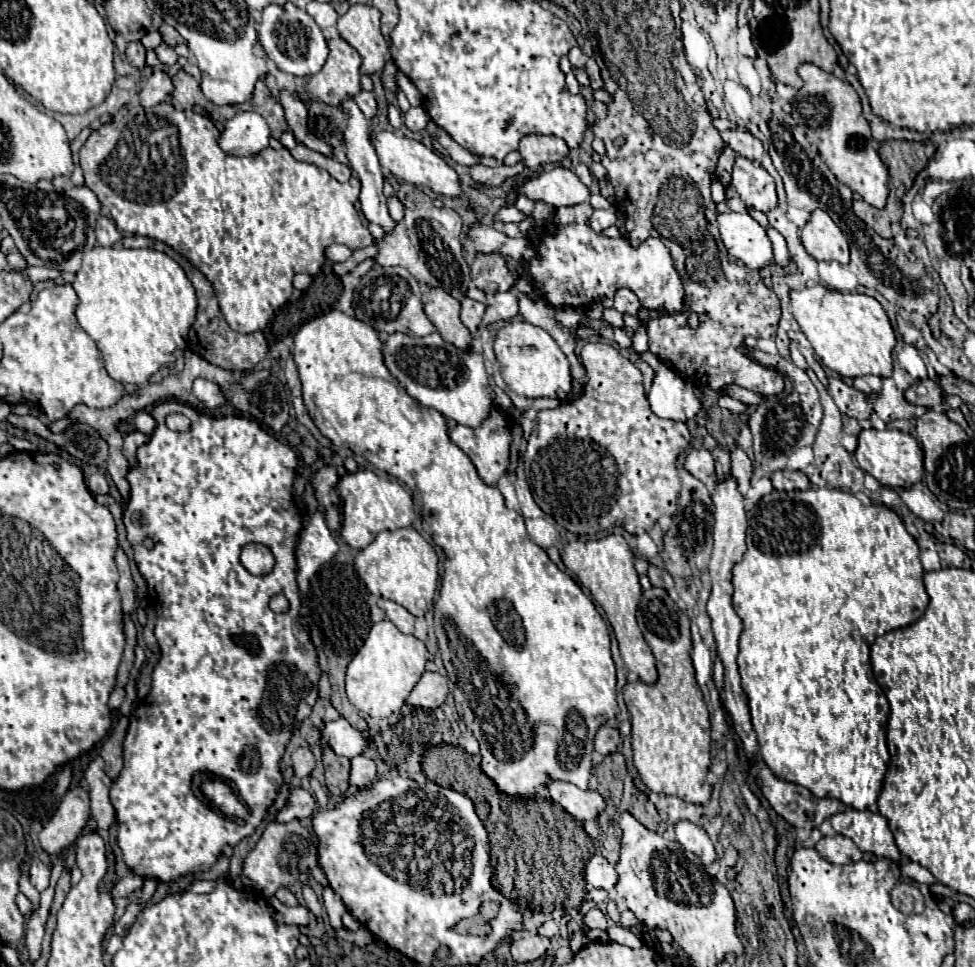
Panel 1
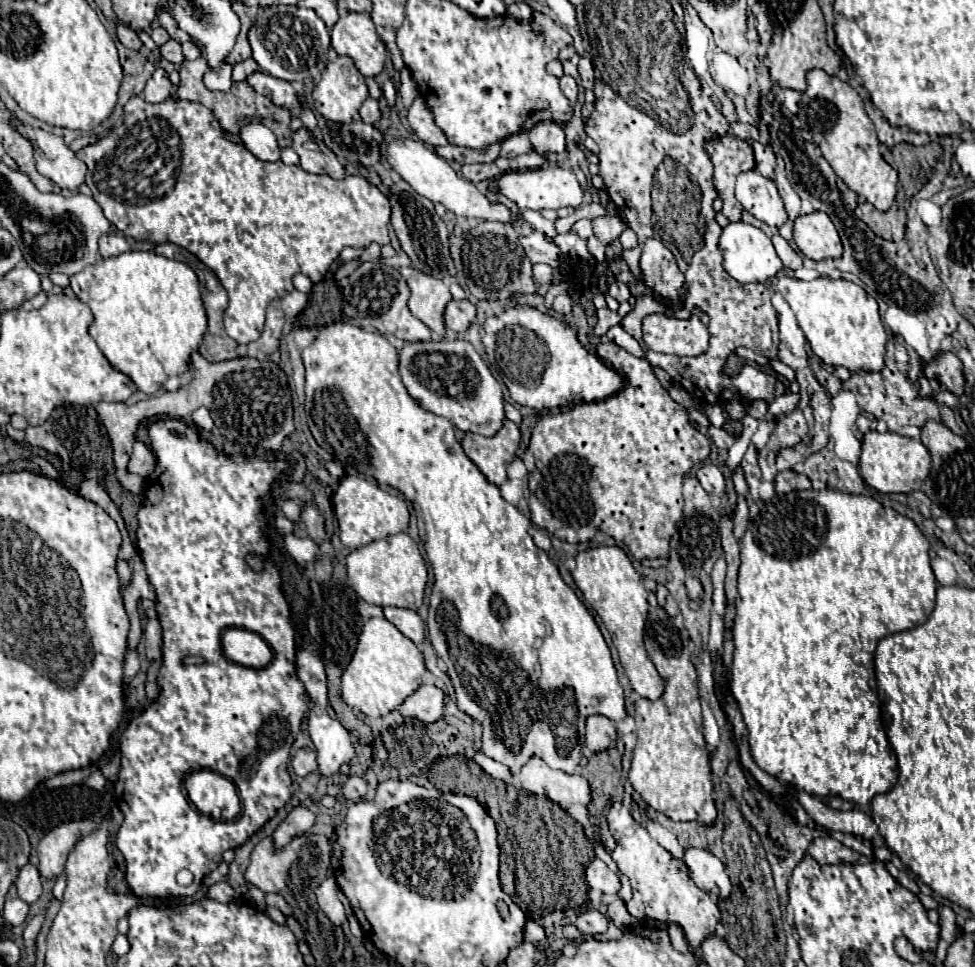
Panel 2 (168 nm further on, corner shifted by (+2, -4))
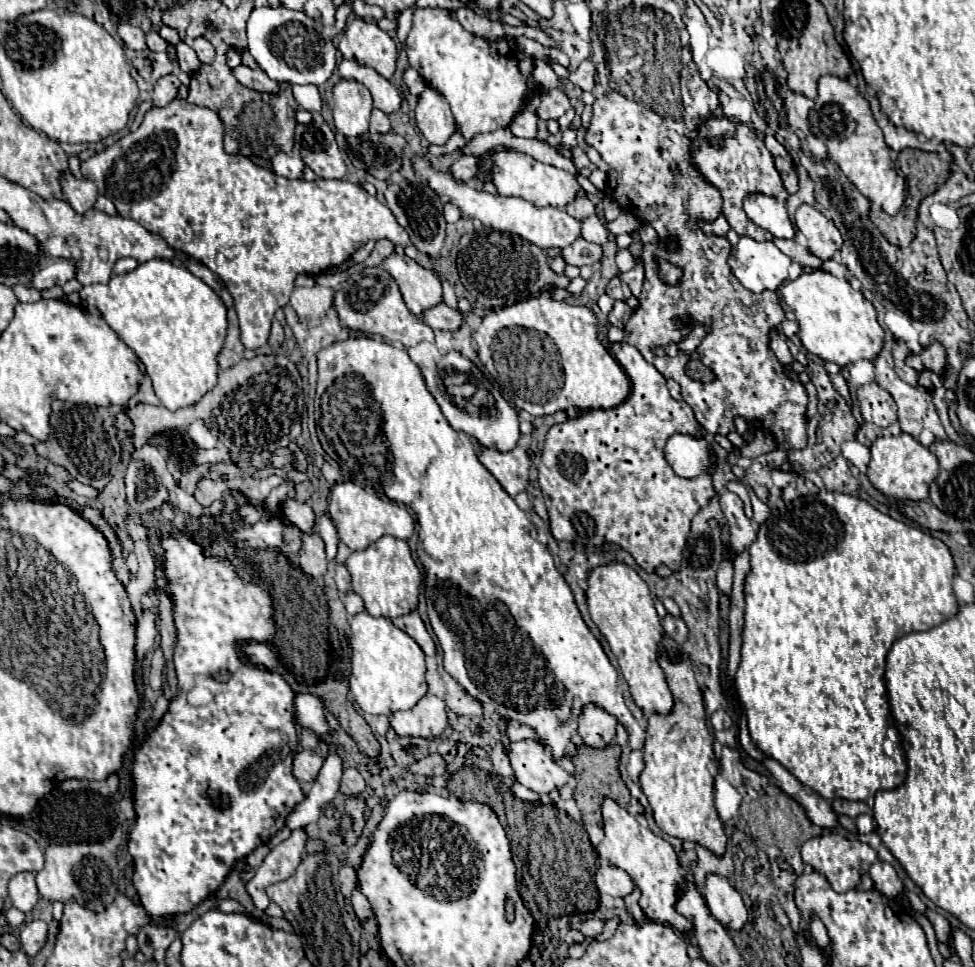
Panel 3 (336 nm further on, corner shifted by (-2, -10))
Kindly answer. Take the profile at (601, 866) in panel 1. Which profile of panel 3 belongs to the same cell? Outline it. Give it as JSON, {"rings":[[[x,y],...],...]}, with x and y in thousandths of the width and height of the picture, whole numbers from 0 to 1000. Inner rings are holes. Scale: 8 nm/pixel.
{"rings":[[[616,896],[610,904],[610,914],[614,918],[616,925],[625,925],[625,927],[637,927],[641,929],[643,925],[647,925],[647,920],[651,918],[647,906],[631,896]]]}

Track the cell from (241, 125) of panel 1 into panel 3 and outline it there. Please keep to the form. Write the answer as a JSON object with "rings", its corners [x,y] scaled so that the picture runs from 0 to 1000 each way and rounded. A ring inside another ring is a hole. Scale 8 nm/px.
{"rings":[[[284,157],[278,163],[278,174],[280,174],[282,180],[292,182],[292,184],[309,184],[313,170],[311,170],[309,163],[301,163],[292,157]]]}

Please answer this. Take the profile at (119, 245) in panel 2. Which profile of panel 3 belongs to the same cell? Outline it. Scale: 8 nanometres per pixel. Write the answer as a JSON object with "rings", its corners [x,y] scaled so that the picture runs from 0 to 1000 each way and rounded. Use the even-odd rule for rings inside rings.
{"rings":[[[122,267],[116,275],[116,281],[118,283],[126,283],[126,281],[132,281],[132,279],[138,279],[141,277],[141,269],[138,267]]]}

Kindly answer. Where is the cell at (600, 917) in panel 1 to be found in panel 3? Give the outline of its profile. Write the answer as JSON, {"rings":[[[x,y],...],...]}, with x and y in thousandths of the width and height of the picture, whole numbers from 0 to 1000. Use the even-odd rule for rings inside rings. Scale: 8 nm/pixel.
{"rings":[[[604,949],[604,951],[600,951],[598,956],[596,956],[596,966],[598,968],[602,968],[602,970],[610,970],[610,968],[614,968],[616,964],[618,964],[618,958],[621,958],[621,953],[618,951],[612,951],[612,949]]]}

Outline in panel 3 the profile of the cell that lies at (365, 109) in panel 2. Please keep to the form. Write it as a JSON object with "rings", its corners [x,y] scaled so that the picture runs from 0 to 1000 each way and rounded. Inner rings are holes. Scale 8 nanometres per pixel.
{"rings":[[[385,112],[385,114],[381,116],[381,132],[383,132],[383,134],[387,134],[387,137],[391,137],[391,139],[399,137],[399,134],[401,134],[401,128],[399,128],[397,118]]]}

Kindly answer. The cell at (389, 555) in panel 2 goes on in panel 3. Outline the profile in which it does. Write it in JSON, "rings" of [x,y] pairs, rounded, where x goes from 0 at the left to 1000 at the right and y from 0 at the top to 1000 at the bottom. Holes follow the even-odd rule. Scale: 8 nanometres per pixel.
{"rings":[[[393,554],[378,567],[370,571],[362,571],[354,581],[362,610],[372,618],[374,631],[381,637],[397,637],[407,639],[417,633],[424,633],[430,623],[430,606],[432,606],[432,589],[428,587],[422,569],[415,558]]]}

